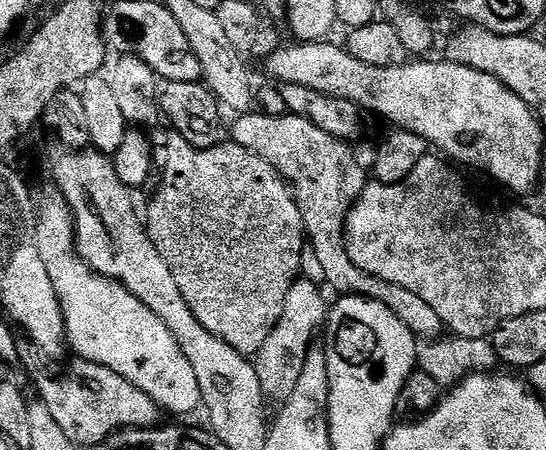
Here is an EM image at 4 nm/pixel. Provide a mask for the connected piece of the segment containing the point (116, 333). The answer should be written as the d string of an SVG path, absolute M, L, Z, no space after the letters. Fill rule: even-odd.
M63 196L48 197L38 209L36 239L40 242L42 263L50 271L50 279L64 316L67 344L77 358L108 367L129 380L156 401L161 410L170 413L192 413L201 408L200 388L190 367L190 359L182 355L182 347L170 335L170 327L140 302L127 287L93 273L76 251L76 220Z

